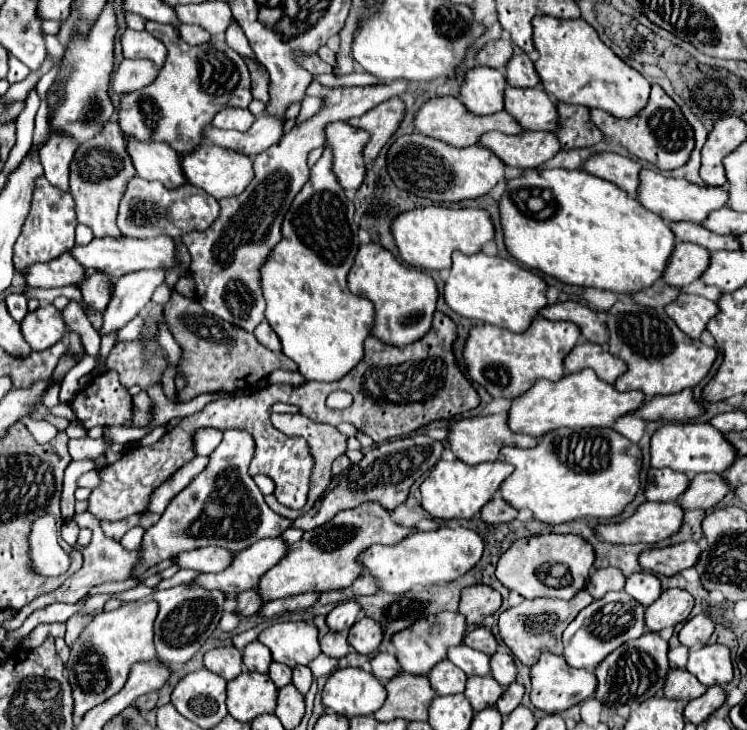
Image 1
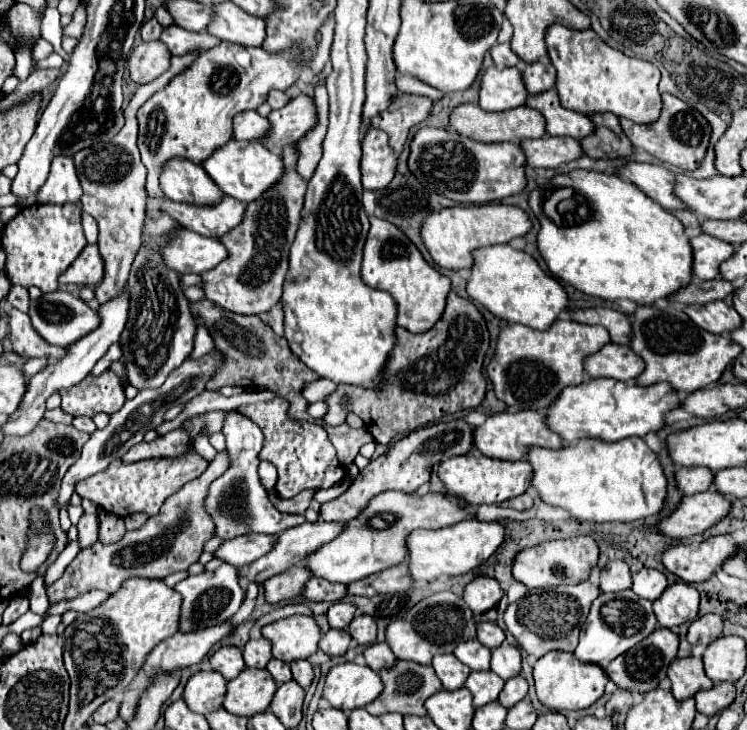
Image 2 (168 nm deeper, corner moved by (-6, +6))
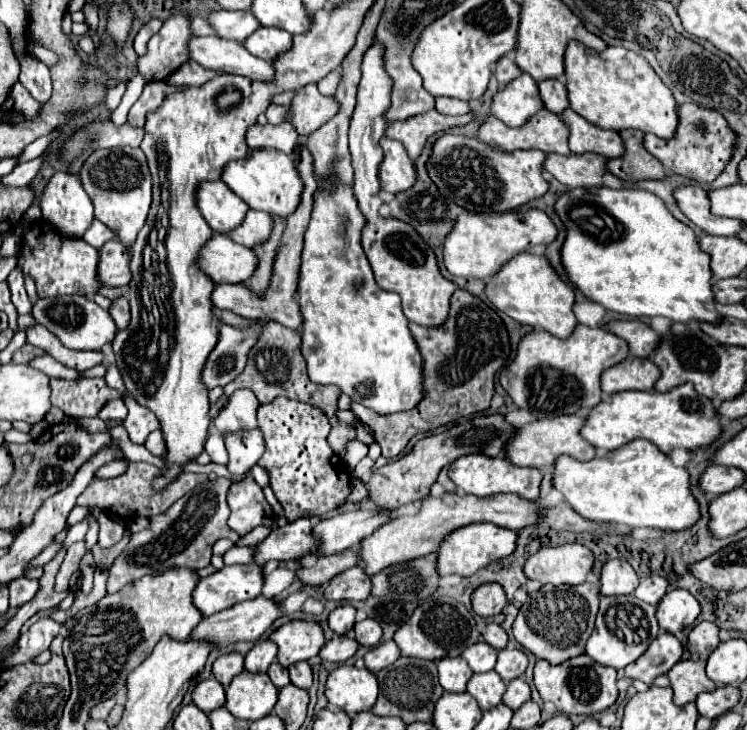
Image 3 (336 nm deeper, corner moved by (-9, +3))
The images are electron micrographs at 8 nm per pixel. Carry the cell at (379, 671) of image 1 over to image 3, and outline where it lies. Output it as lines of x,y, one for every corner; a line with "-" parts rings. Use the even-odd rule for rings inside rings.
382,642
364,654
364,664
370,672
378,672
400,658
400,650
394,642

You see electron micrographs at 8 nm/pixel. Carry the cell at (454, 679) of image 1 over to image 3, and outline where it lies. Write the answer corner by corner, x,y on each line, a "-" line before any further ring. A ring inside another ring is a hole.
442,658
438,662
438,680
446,692
464,692
472,674
464,658

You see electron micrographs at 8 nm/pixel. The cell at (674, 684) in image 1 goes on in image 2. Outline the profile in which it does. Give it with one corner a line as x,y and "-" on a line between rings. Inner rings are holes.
699,657
673,659
667,677
673,683
671,691
677,701
685,701
687,697
693,697
697,691
713,687
713,681
705,675
703,661

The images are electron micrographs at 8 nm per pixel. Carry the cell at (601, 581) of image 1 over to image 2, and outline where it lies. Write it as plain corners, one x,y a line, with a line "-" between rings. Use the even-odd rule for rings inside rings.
609,561
601,569
601,591
617,593
617,591
631,589
631,585
633,585
633,581
631,581
631,571
629,571
627,563

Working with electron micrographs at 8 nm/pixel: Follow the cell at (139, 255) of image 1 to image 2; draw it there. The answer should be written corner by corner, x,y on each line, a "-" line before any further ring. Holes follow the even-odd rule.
175,231
163,249
165,263
177,273
205,273
229,257
227,247
215,237
203,237
193,231

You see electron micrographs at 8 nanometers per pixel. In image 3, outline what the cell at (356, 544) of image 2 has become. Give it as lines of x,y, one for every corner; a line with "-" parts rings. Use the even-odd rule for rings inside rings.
444,492
440,498
426,496
420,504
420,510
410,516
394,516
390,522
382,524
370,538
362,540
360,544
360,566
366,574
374,576
382,572
386,566
394,566
398,562
410,562
414,558
422,558
426,554
436,552
440,540
450,534
454,528
472,524
472,522
492,522
504,528
520,530
530,526
538,520
540,506
528,500
518,498
516,494
496,494
478,498
472,494
458,494
458,492

